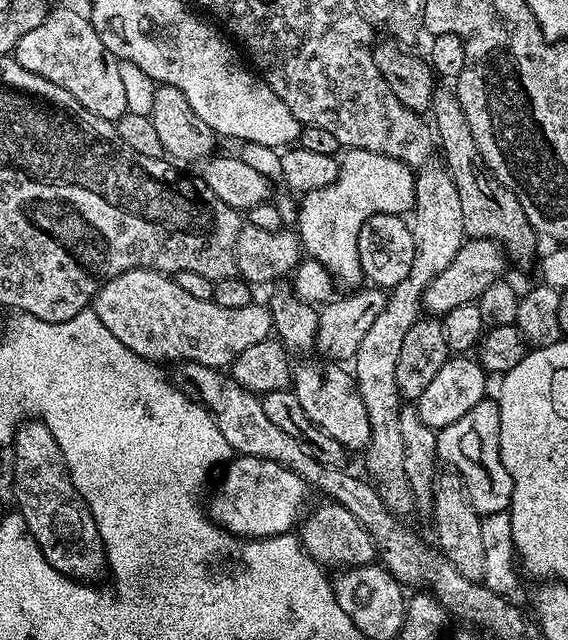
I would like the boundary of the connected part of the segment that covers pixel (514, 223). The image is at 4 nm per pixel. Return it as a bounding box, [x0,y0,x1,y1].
[431,89,538,266]

